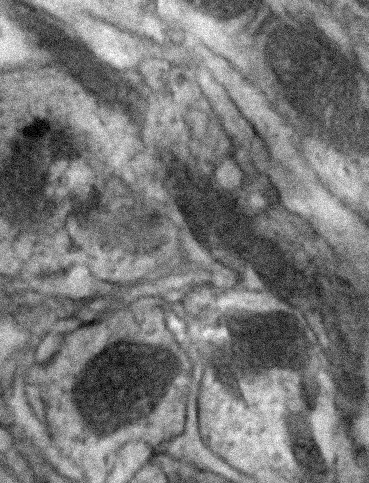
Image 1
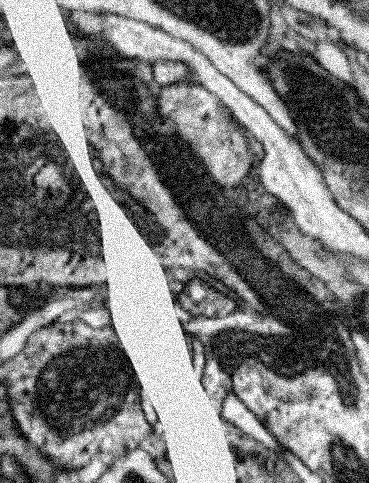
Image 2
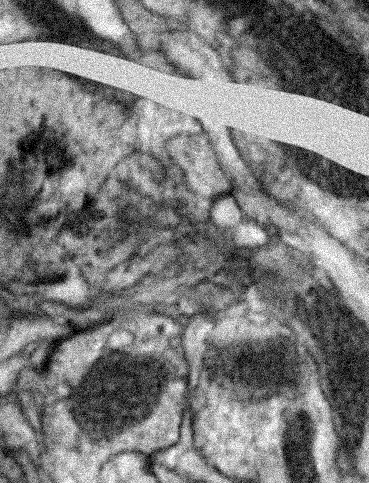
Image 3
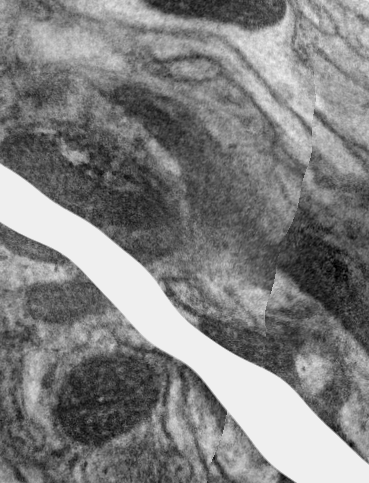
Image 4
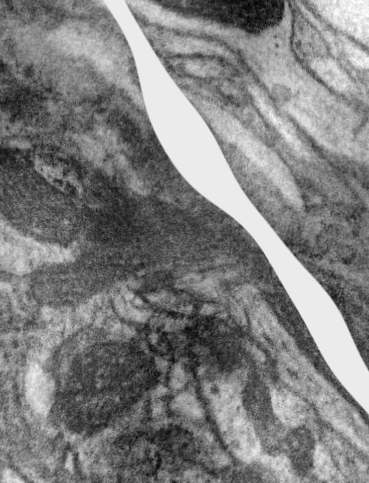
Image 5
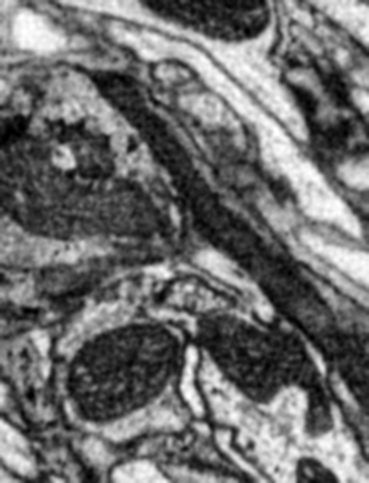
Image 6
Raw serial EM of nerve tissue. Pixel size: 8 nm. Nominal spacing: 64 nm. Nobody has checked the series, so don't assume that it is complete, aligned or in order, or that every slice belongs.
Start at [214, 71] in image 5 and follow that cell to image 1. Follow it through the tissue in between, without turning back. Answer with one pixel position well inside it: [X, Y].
[155, 71]

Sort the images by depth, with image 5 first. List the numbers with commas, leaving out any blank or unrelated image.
5, 4, 6, 2, 1, 3

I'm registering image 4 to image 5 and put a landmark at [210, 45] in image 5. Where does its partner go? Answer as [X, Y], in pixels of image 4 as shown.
[207, 46]

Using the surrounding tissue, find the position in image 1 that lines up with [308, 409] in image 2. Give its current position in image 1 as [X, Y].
[271, 411]

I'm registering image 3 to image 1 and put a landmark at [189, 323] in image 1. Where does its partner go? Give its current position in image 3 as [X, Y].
[184, 325]

